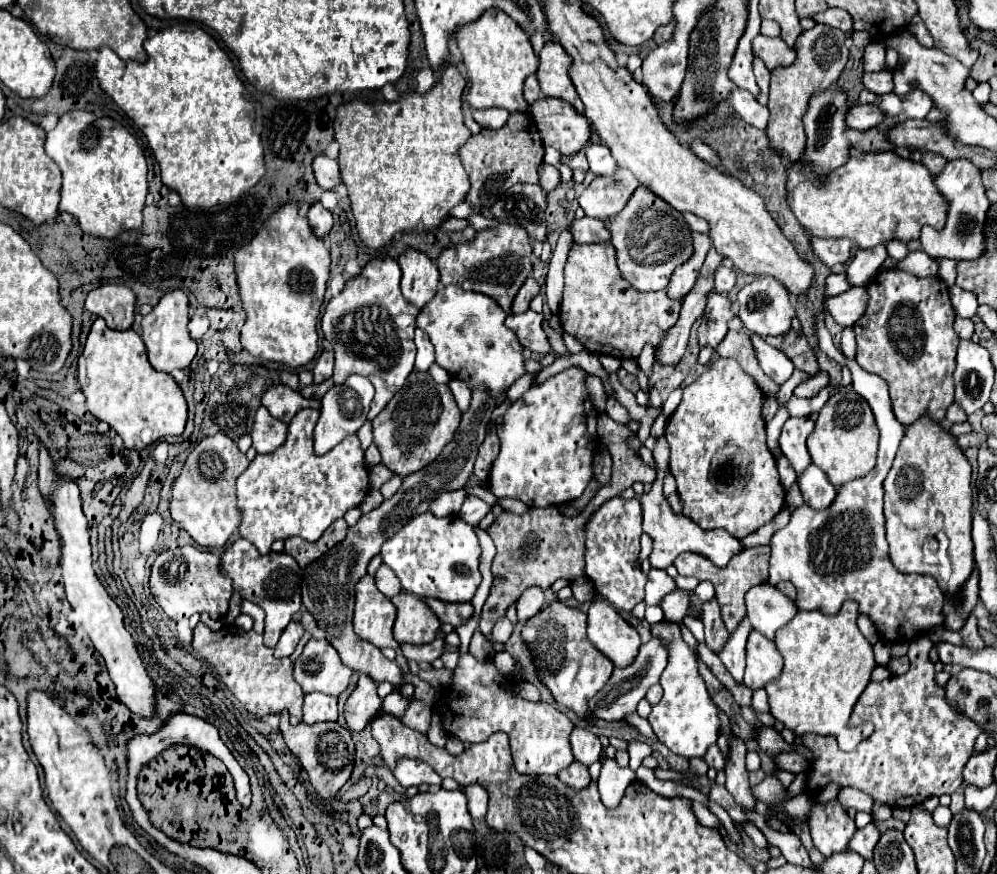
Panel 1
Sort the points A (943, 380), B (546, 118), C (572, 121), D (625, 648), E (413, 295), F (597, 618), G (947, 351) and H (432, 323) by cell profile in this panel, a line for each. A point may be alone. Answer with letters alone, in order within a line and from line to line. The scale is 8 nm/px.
A G
B C
D F
E
H

